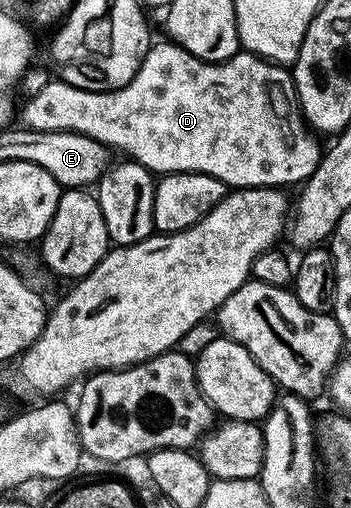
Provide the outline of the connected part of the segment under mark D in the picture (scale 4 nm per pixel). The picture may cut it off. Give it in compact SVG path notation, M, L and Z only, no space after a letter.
M166 42L167 44L152 43L149 51L145 54L145 58L141 62L141 66L137 70L137 74L133 74L133 78L125 86L121 86L117 90L109 90L108 92L94 92L93 90L81 90L77 86L67 84L64 80L58 78L48 79L45 86L41 86L41 90L37 90L35 96L26 97L25 103L22 105L21 116L23 112L22 127L32 128L33 130L49 130L50 132L76 132L77 134L85 134L89 138L93 138L97 142L106 144L108 149L115 148L124 157L130 158L132 161L139 163L152 174L166 174L168 172L200 172L201 174L209 174L213 178L217 178L222 184L227 185L228 189L236 188L277 188L286 189L286 184L302 185L304 180L308 180L313 174L313 170L317 170L321 159L321 147L315 139L316 133L312 131L306 120L303 119L303 110L299 107L299 97L295 94L295 82L292 73L288 71L284 65L272 64L269 60L262 60L260 56L254 56L253 53L246 50L240 50L233 58L229 58L223 64L210 64L208 60L197 58L193 54L189 54L180 44L174 42Z

